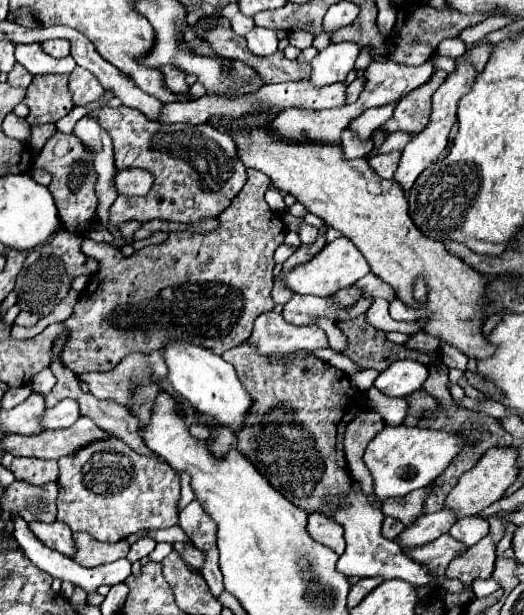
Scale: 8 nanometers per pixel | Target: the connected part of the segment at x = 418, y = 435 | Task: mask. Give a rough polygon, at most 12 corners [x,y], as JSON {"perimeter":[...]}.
{"perimeter":[[386,425],[366,447],[376,501],[432,483],[460,453],[440,429]]}

